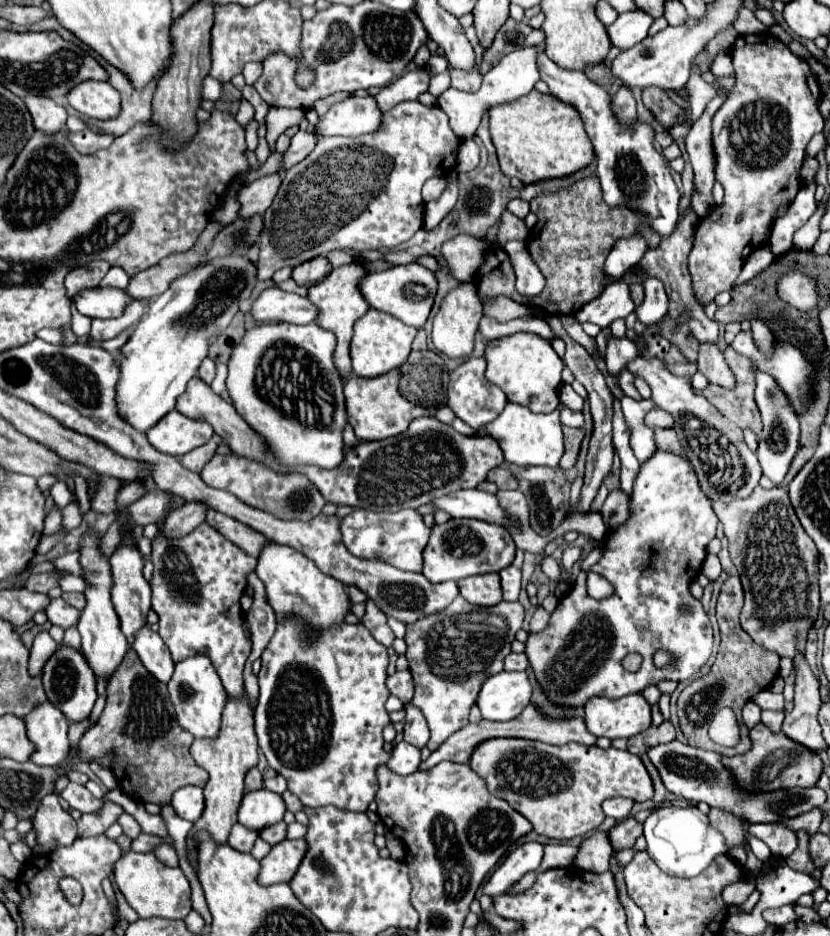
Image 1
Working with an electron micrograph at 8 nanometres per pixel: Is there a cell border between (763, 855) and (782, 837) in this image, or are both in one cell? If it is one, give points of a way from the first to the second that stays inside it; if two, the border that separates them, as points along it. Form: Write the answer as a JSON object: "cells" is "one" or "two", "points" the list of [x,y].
{"cells":"two","points":[[750,823],[750,826],[748,826],[750,836],[765,842],[773,855]]}

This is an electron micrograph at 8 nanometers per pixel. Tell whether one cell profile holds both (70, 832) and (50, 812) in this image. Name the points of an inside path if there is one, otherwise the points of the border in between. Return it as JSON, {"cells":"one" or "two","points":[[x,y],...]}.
{"cells":"one","points":[[56,828]]}

